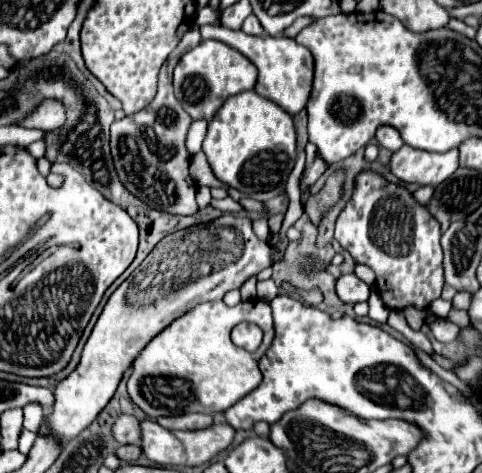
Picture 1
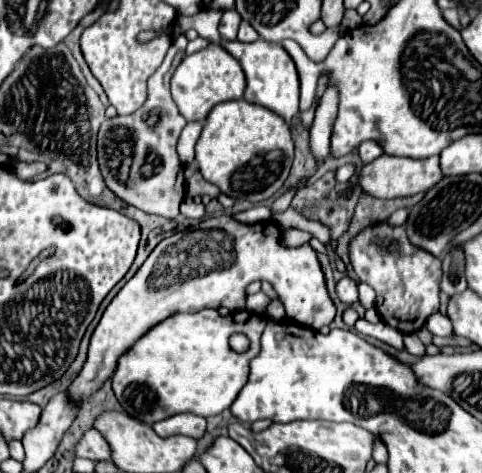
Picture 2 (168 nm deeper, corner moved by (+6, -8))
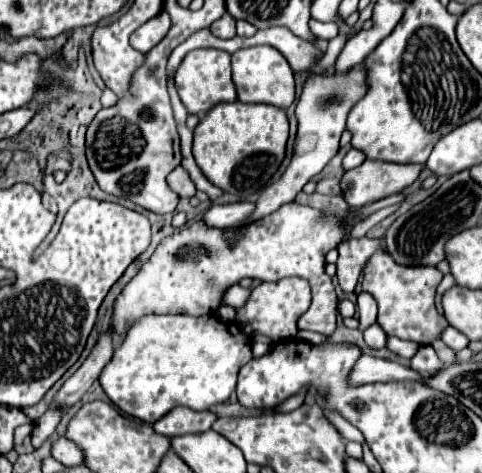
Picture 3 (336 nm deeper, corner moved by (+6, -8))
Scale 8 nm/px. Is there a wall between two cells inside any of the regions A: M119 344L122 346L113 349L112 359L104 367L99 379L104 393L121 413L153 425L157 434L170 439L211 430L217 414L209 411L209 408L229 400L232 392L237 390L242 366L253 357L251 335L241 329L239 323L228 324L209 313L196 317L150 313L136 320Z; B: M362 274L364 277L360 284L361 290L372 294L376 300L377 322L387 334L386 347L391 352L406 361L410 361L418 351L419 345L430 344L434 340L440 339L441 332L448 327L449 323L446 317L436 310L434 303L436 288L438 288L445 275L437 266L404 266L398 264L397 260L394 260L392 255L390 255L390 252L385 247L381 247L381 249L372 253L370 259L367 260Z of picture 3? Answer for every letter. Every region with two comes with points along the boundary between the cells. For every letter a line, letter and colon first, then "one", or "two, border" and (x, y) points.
A: two, border (208, 410), (197, 411), (184, 405), (177, 405), (153, 425)
B: two, border (387, 337), (393, 335), (419, 344)

